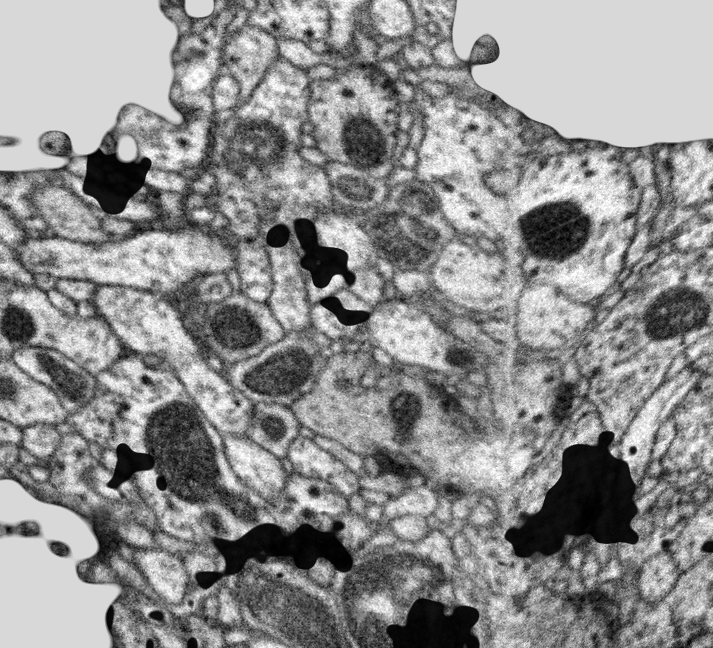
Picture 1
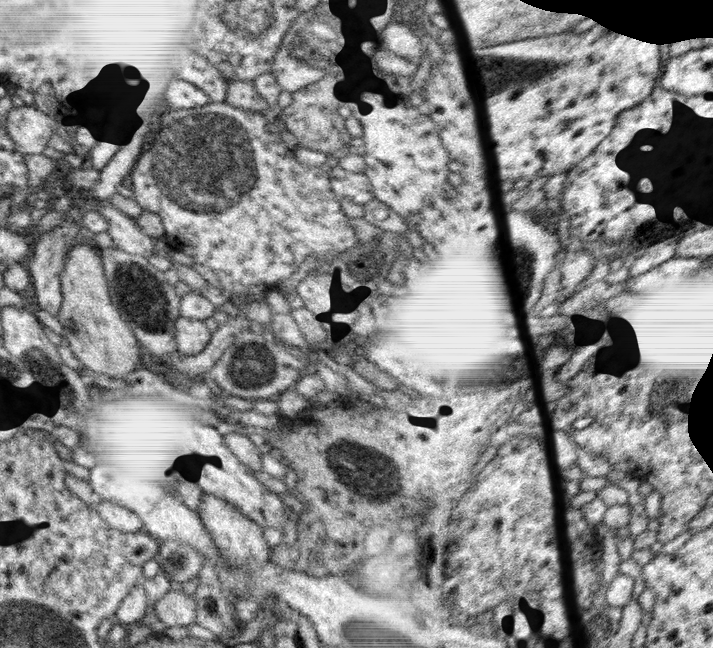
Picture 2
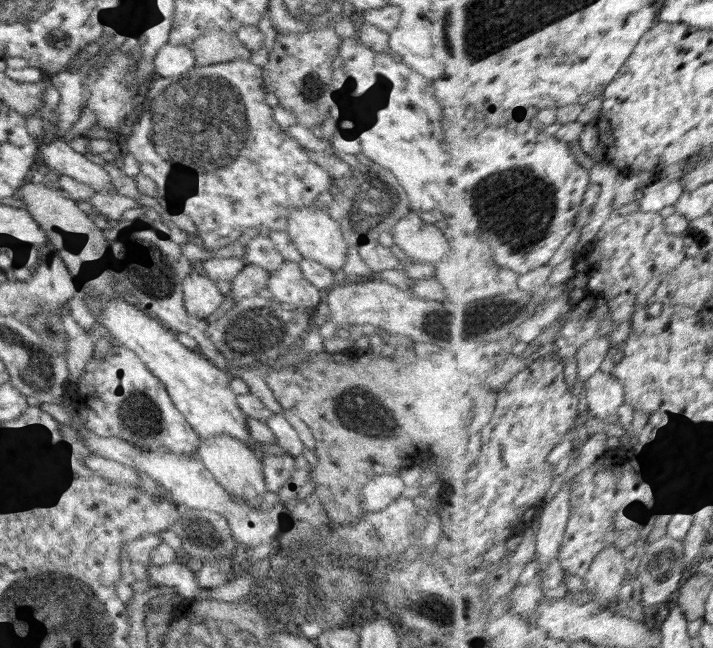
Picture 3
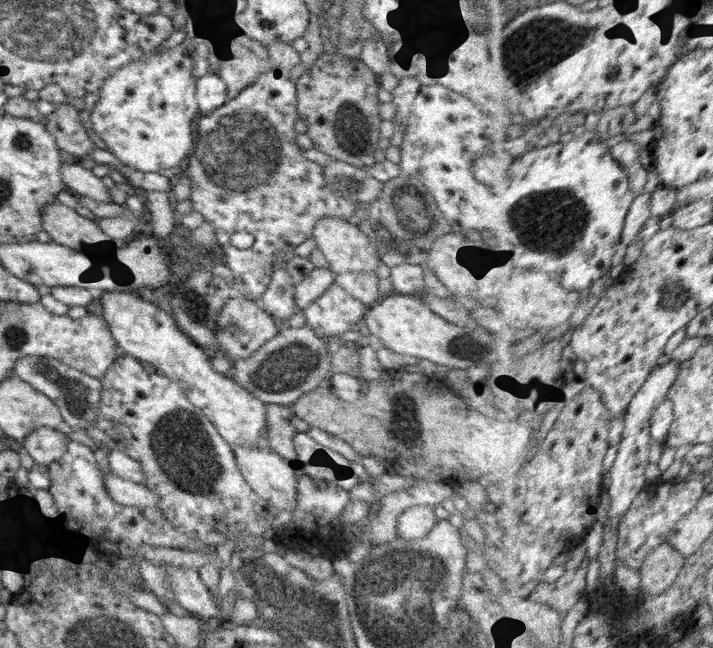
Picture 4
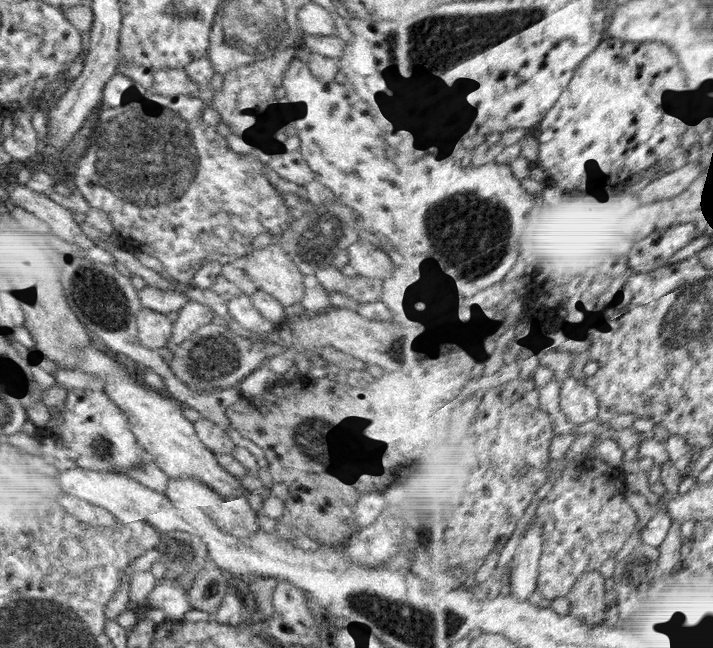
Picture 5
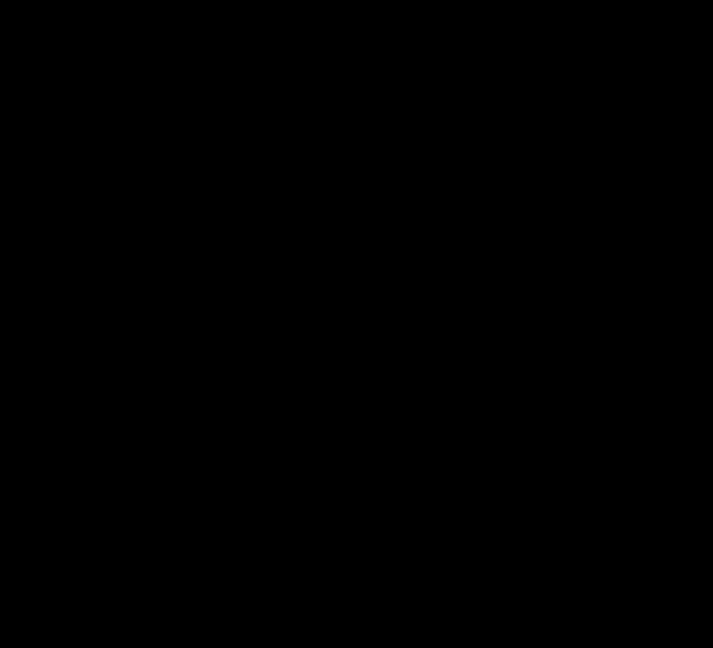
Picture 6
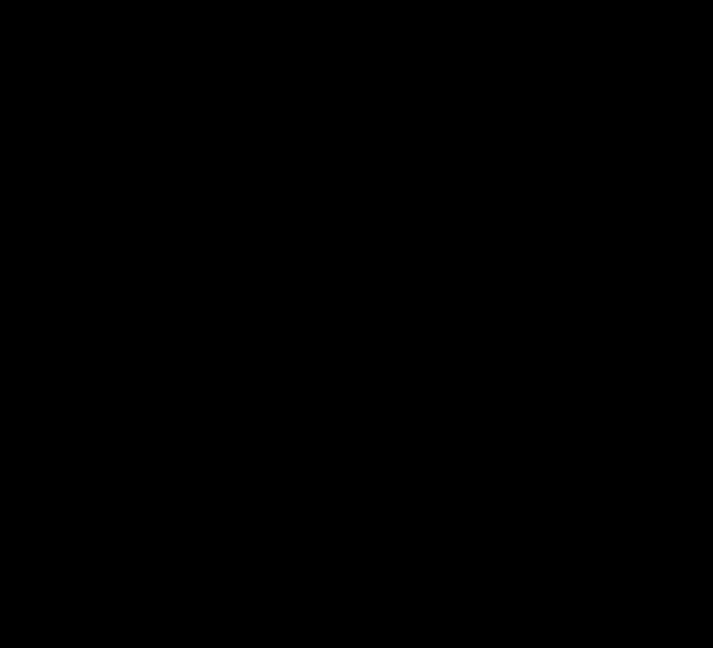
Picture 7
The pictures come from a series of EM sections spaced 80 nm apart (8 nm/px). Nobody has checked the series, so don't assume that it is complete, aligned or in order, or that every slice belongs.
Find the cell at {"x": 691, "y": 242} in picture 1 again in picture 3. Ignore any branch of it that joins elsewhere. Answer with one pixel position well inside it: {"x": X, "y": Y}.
{"x": 660, "y": 195}

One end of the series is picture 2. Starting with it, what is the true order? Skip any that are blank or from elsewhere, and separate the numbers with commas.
2, 5, 3, 4, 1

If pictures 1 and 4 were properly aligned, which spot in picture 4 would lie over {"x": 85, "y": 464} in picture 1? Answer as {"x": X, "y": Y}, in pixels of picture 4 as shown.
{"x": 86, "y": 471}

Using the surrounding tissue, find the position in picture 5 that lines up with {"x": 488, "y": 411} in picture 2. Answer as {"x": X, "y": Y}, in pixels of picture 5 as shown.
{"x": 448, "y": 381}

